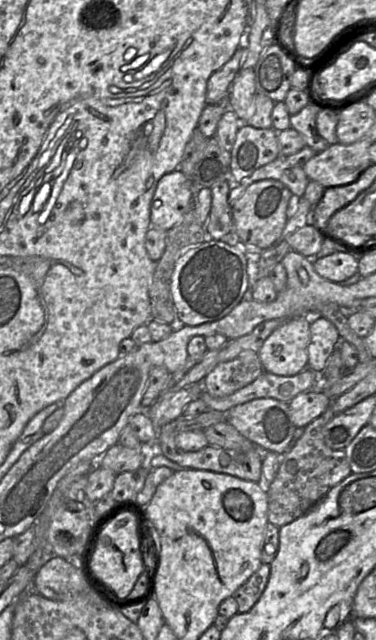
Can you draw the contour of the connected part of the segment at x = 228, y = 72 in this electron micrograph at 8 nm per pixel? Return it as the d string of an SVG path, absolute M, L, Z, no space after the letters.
M240 46L229 61L215 71L207 81L206 104L223 103L228 97L229 88L242 67L245 48Z

